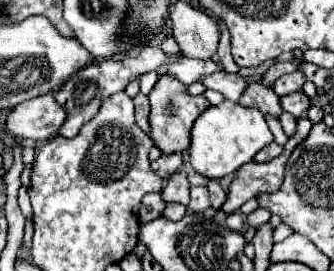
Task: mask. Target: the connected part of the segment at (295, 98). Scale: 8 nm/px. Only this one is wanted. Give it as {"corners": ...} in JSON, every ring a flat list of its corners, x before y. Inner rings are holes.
{"corners":[[295,91,295,93,289,93,289,95,281,97,281,105,283,105,283,111,287,111,295,119,299,119,309,109,311,103,309,103,309,97,303,91]]}

